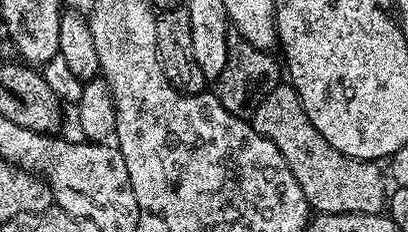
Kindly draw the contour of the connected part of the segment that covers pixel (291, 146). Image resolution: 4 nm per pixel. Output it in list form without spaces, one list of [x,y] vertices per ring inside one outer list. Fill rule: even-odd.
[[[279,82],[255,106],[251,117],[253,128],[266,136],[277,147],[287,162],[303,198],[307,198],[310,209],[317,214],[363,214],[380,213],[387,204],[386,177],[376,163],[356,160],[331,146],[315,126],[301,105],[299,94],[292,84]]]

